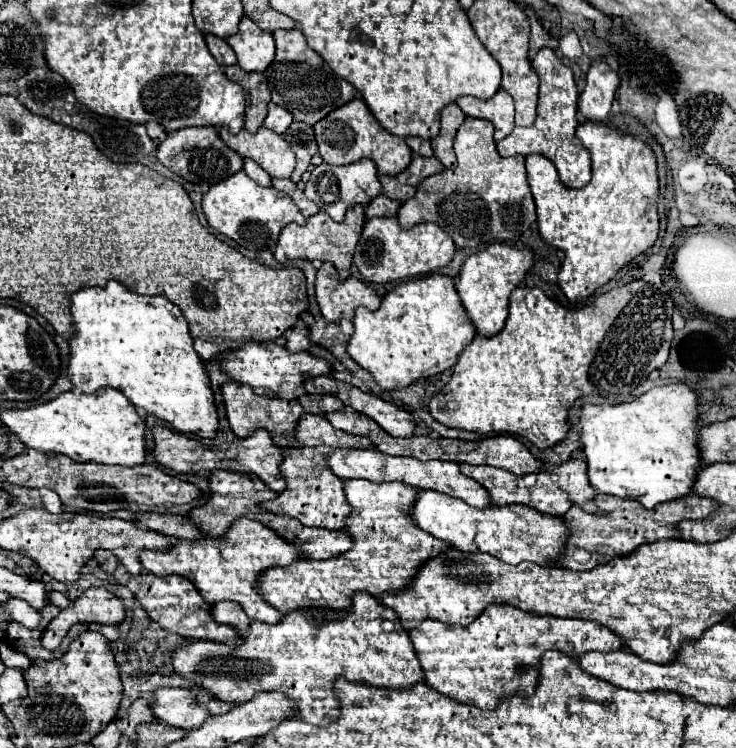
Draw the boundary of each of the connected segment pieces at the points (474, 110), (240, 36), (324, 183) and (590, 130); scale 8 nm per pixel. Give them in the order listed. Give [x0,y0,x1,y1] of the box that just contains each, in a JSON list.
[[456,90,514,142],[226,16,274,72],[304,160,380,222],[526,122,660,302]]

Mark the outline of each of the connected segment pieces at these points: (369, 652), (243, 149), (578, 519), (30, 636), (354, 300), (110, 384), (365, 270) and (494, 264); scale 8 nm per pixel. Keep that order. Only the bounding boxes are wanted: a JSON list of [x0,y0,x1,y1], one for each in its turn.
[[172,592,424,726],[220,126,296,178],[560,494,718,570],[6,622,70,660],[316,262,380,322],[68,280,218,438],[354,218,456,284],[456,244,534,336]]

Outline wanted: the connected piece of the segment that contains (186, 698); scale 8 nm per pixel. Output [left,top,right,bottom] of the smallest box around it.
[152,688,212,730]

